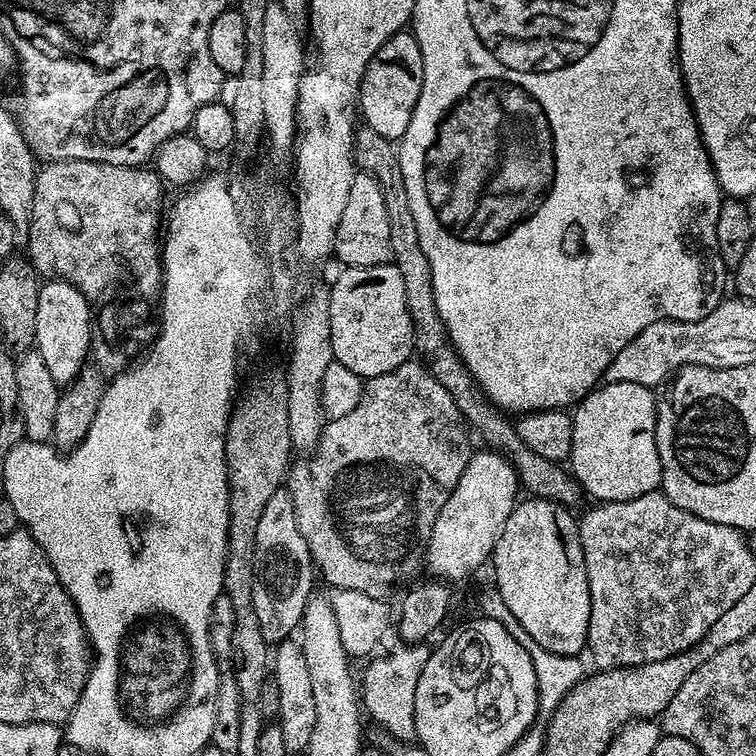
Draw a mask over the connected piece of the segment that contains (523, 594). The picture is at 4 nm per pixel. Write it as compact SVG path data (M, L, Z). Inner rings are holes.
M524 498L508 515L508 521L500 532L490 557L491 567L496 567L495 591L510 606L510 614L522 622L522 630L546 650L563 656L580 656L588 642L590 622L590 590L584 565L584 551L580 545L580 529L577 517L571 516L563 504L551 504L549 500Z

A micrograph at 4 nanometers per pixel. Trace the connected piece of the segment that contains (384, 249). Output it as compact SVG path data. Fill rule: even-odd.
M357 171L354 182L348 184L346 211L338 222L334 256L349 268L378 266L392 259L390 250L390 222L386 218L386 201L382 199L382 186L370 174Z

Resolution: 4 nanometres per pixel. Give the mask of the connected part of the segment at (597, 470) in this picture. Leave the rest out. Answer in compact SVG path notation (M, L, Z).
M604 382L592 389L575 405L572 425L574 440L570 457L570 472L580 483L581 489L593 496L596 502L633 500L660 488L662 466L656 445L657 397L652 388L638 382Z

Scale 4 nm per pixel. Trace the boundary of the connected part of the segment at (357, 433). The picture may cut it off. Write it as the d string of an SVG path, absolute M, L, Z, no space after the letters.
M410 359L402 366L390 370L386 374L378 374L371 377L365 383L362 390L362 398L358 398L358 406L350 410L350 414L342 414L342 418L337 420L328 420L320 430L320 440L316 443L314 451L307 458L300 458L291 465L290 471L286 477L286 490L294 502L294 510L298 518L298 530L302 530L302 538L306 538L306 546L312 555L313 565L324 567L324 578L332 584L333 589L358 590L358 594L370 594L381 598L387 597L387 592L391 588L396 588L399 584L407 585L408 576L416 572L416 567L421 567L424 553L428 547L428 539L434 530L434 522L446 506L446 498L458 486L458 478L462 478L462 470L470 462L474 451L474 445L468 441L470 429L464 419L464 415L458 410L454 398L434 378L431 372L424 367L423 363Z

